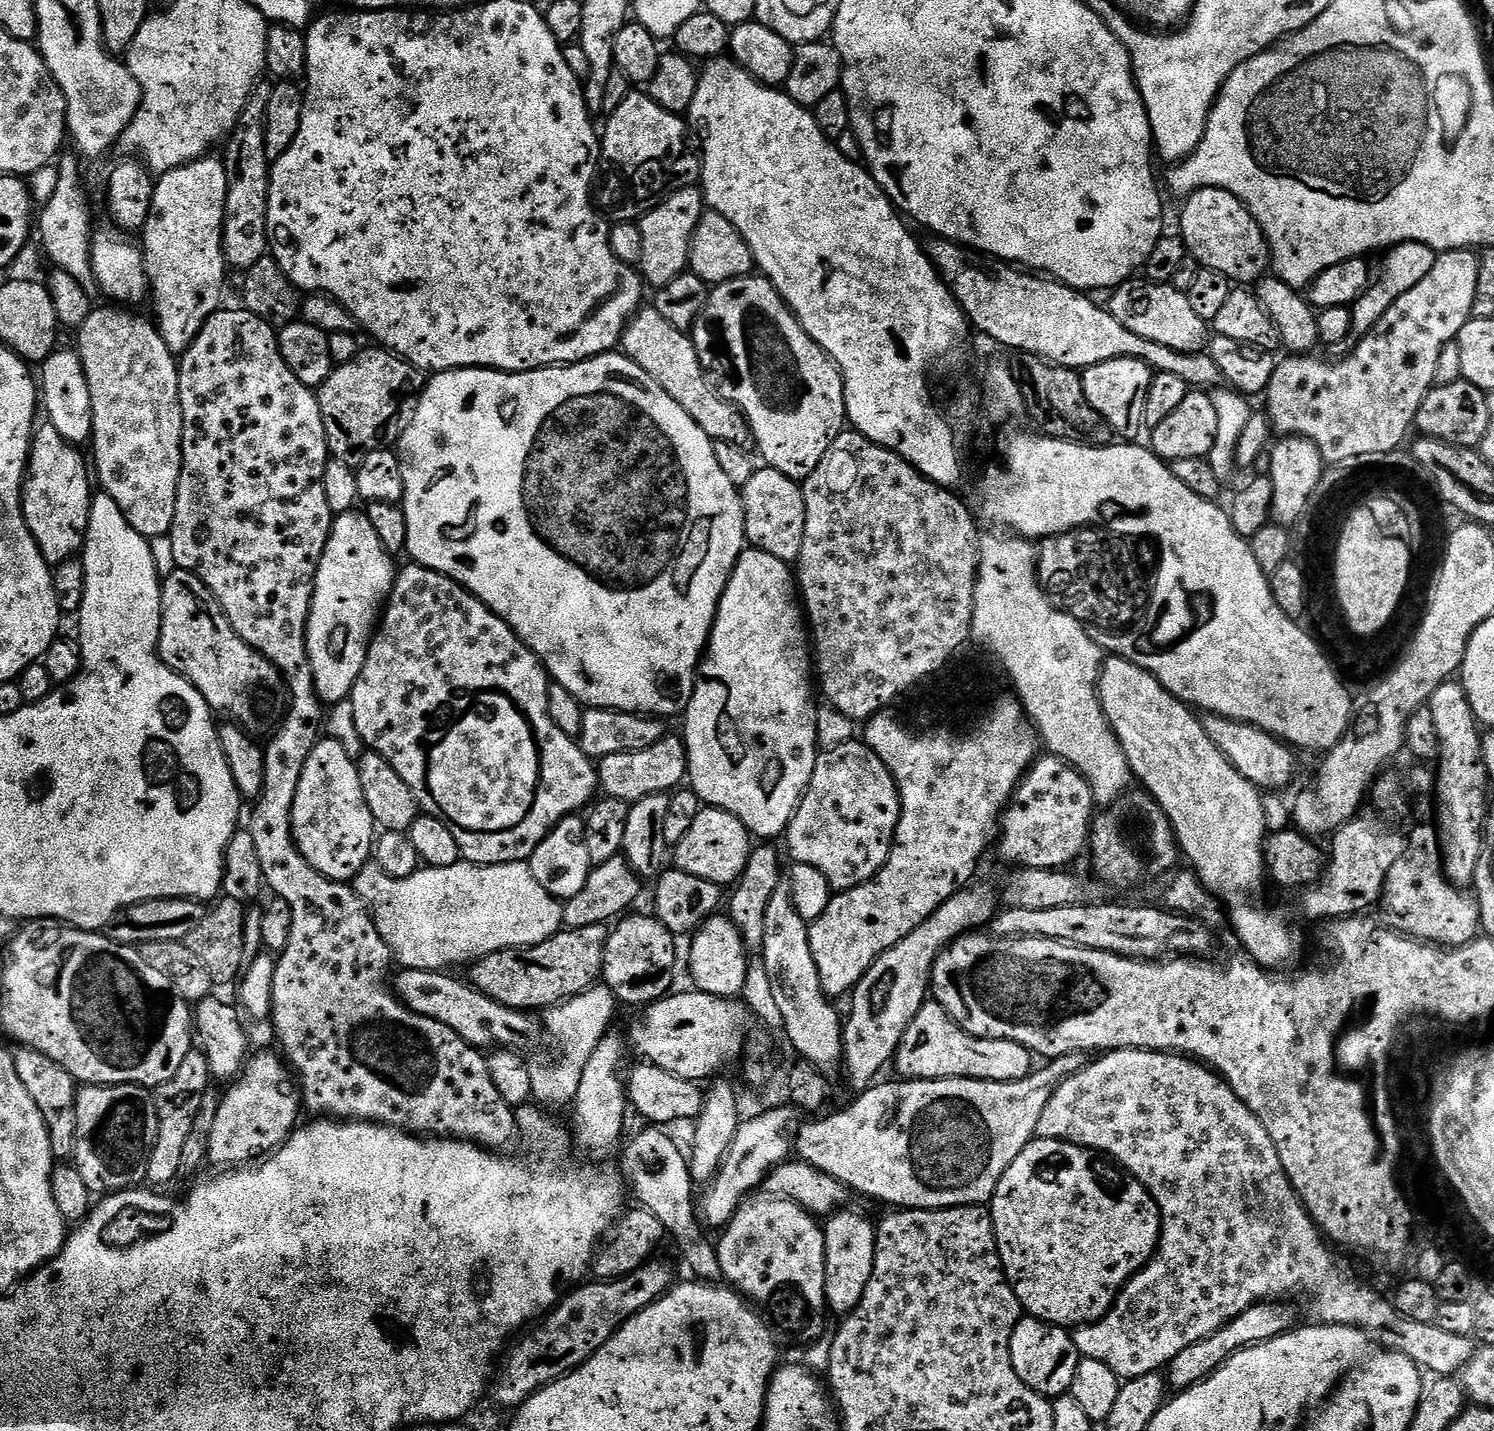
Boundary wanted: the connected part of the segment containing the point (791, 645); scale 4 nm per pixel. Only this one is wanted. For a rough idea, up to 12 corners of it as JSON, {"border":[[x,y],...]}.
{"border":[[745,547],[683,713],[691,791],[783,837],[818,755],[798,580]]}

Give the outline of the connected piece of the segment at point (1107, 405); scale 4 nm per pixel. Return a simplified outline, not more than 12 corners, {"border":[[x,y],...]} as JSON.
{"border":[[1134,358],[1083,369],[1086,398],[1113,433],[1144,428],[1154,375]]}

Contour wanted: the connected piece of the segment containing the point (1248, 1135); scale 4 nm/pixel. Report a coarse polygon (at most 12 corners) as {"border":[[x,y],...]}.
{"border":[[1117,1048],[1036,1136],[1136,1177],[1152,1259],[1072,1340],[1121,1381],[1296,1291],[1417,1369],[1472,1336],[1336,1265],[1211,1068]]}

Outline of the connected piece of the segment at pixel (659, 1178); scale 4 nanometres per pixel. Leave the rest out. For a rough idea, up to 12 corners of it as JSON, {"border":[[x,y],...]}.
{"border":[[660,1126],[625,1143],[623,1177],[681,1249],[701,1243],[689,1157]]}

